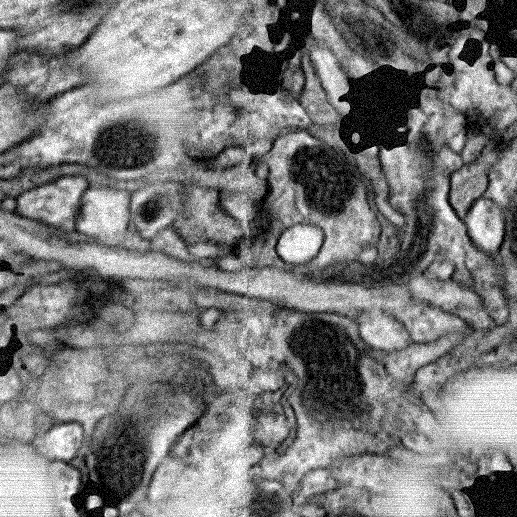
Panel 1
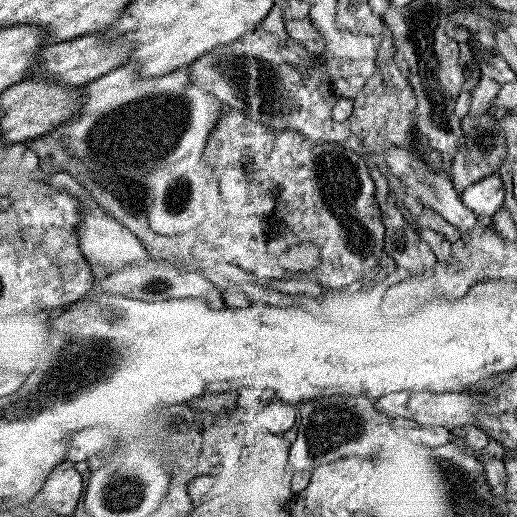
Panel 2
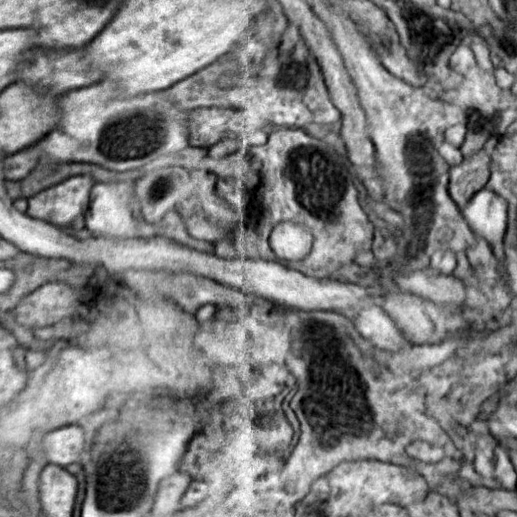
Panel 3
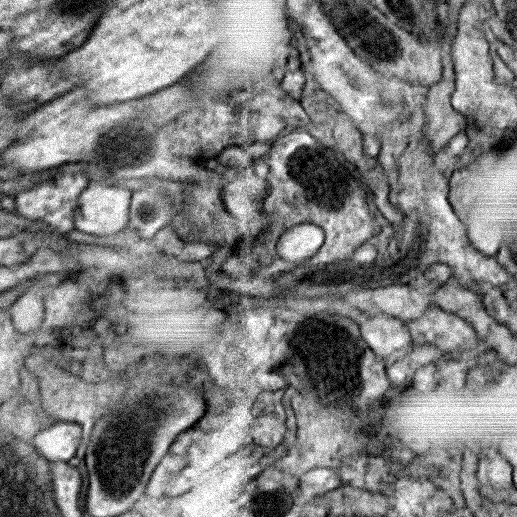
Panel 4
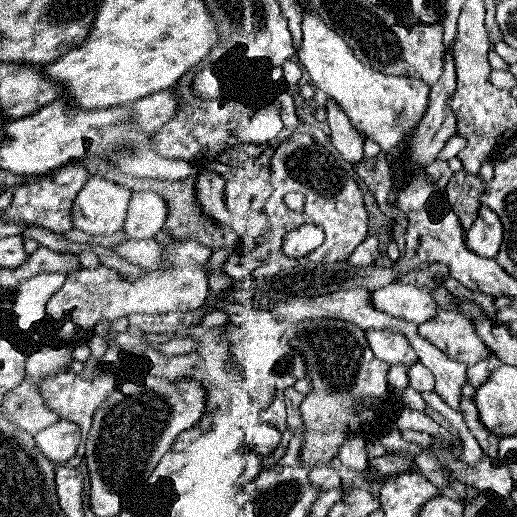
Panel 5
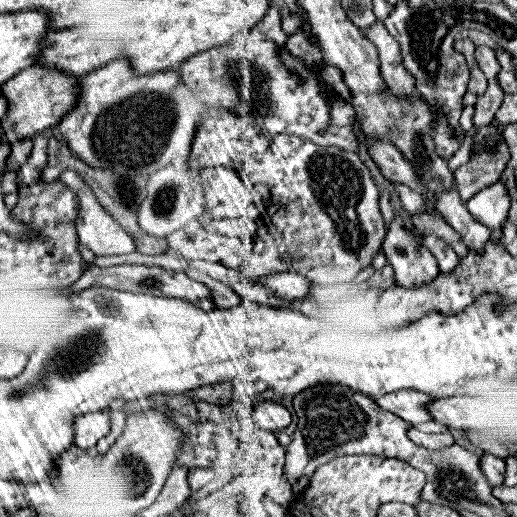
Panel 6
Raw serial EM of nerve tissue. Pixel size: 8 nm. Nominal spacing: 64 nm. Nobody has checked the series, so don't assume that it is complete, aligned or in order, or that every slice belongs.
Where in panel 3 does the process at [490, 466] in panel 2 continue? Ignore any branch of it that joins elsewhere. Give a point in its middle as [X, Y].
[484, 463]

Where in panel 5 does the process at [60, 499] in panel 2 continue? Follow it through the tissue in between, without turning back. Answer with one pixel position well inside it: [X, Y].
[70, 480]

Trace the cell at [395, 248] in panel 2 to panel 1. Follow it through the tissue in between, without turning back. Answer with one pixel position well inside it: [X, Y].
[451, 297]

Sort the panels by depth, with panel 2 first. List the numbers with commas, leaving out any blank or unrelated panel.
2, 6, 3, 1, 4, 5

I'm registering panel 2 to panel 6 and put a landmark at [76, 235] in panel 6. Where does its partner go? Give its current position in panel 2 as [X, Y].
[79, 241]

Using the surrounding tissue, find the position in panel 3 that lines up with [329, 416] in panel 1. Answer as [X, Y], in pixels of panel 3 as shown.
[331, 421]

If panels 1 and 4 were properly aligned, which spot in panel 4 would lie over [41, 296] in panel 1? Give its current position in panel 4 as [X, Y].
[41, 296]

